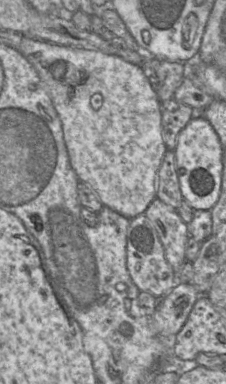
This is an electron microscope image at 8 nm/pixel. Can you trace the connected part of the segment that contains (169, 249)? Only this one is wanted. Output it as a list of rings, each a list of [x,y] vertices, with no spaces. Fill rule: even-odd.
[[[155,198],[145,213],[152,222],[163,244],[165,256],[174,273],[186,261],[185,246],[190,237],[187,224],[176,211],[158,198]]]

